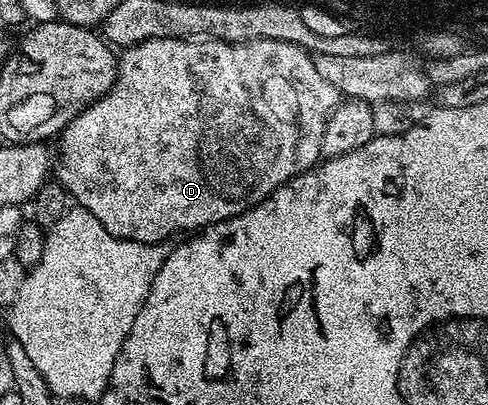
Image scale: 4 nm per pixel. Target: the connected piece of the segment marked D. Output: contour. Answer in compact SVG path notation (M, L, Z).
M149 39L121 52L118 59L118 79L110 92L95 99L61 131L62 168L59 169L57 178L66 188L69 198L77 206L92 213L92 217L96 217L96 221L100 221L100 225L104 225L104 229L108 229L108 233L112 233L117 239L161 243L169 240L169 235L178 235L181 231L194 233L212 223L242 215L248 208L262 203L277 187L283 187L295 175L311 170L322 155L322 138L330 112L336 110L339 102L338 90L328 85L324 77L320 77L314 56L288 41L257 39L251 43L221 43L219 39Z

